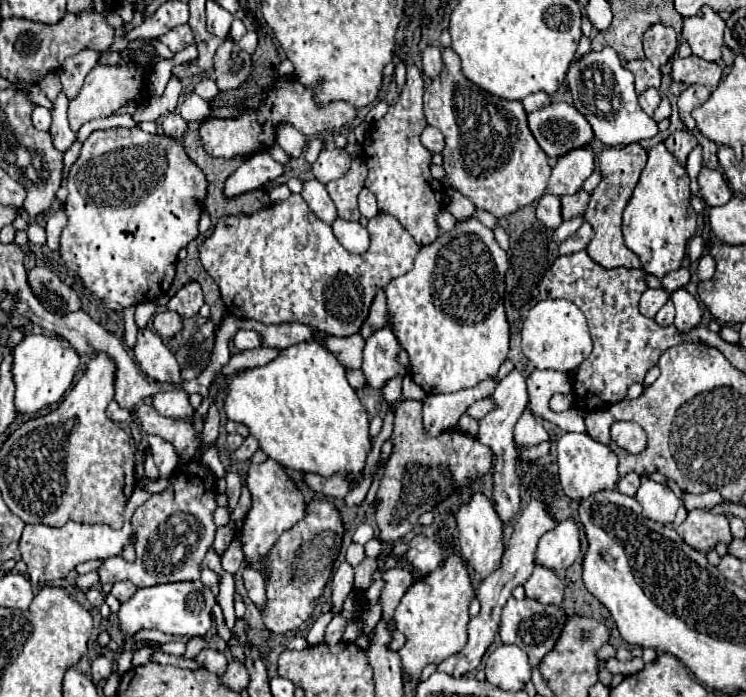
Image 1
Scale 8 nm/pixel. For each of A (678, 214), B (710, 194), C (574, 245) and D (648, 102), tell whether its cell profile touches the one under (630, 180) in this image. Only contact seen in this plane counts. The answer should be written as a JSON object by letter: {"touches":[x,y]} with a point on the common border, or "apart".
{"A":{"touches":[623,211]},"B":"apart","C":{"touches":[593,230]},"D":"apart"}

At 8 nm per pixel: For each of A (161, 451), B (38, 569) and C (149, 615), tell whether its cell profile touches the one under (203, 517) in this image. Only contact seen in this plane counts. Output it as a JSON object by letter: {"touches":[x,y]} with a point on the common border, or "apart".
{"A":{"touches":[173,471]},"B":{"touches":[134,511]},"C":{"touches":[168,582]}}

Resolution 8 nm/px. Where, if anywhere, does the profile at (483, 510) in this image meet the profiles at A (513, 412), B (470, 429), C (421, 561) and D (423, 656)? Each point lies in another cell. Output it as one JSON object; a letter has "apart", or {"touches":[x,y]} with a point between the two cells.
{"A":{"touches":[499,517]},"B":"apart","C":"apart","D":{"touches":[468,568]}}

